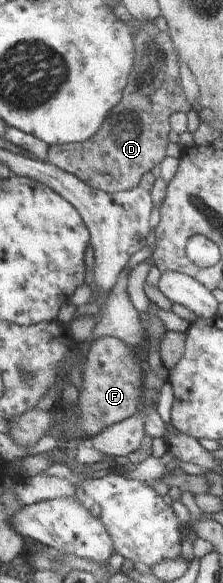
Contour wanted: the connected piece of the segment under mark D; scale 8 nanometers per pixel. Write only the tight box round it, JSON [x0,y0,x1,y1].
[49,22,194,194]

